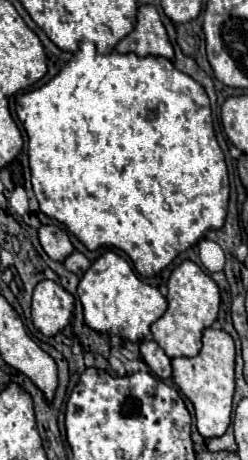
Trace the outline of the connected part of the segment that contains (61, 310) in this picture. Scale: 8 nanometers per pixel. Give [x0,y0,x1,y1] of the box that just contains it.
[32,281,74,337]

